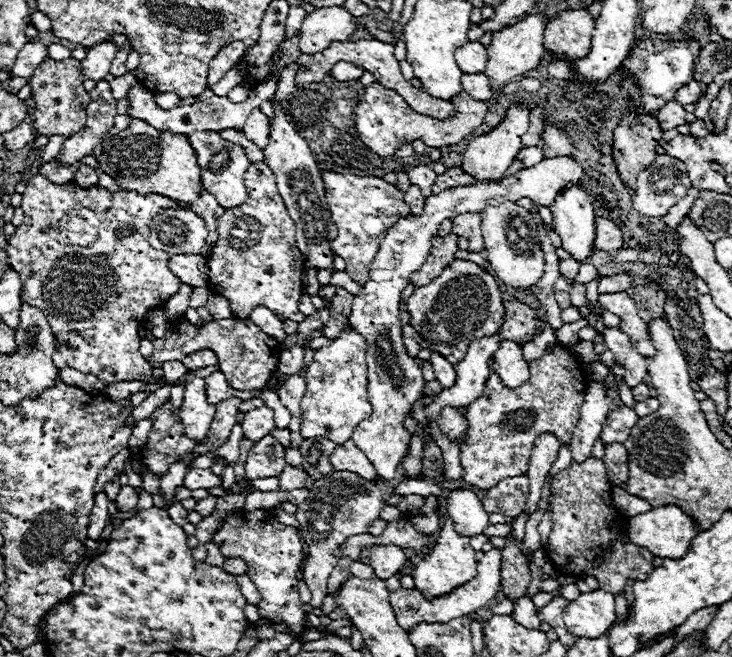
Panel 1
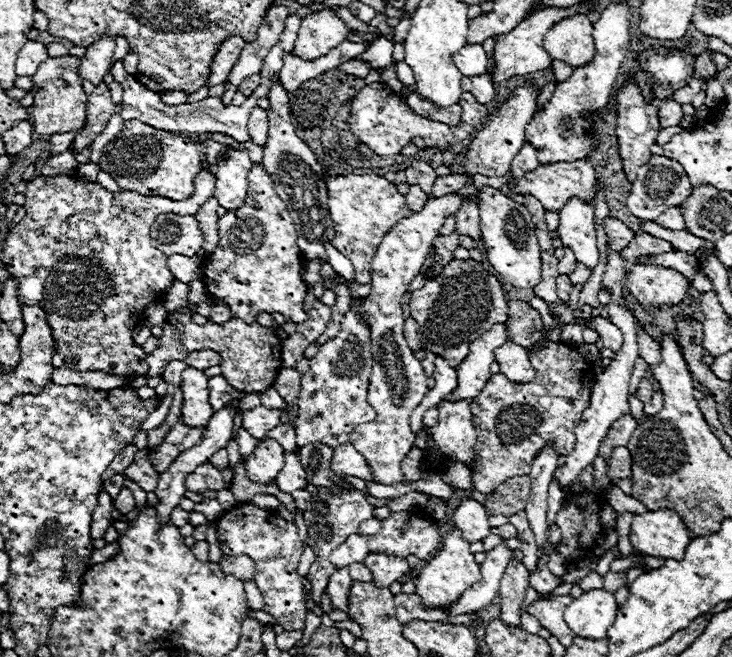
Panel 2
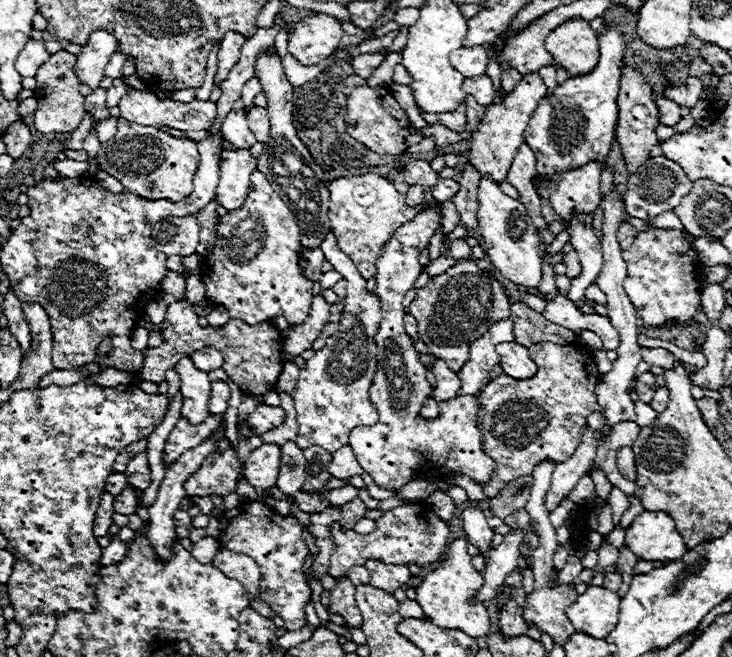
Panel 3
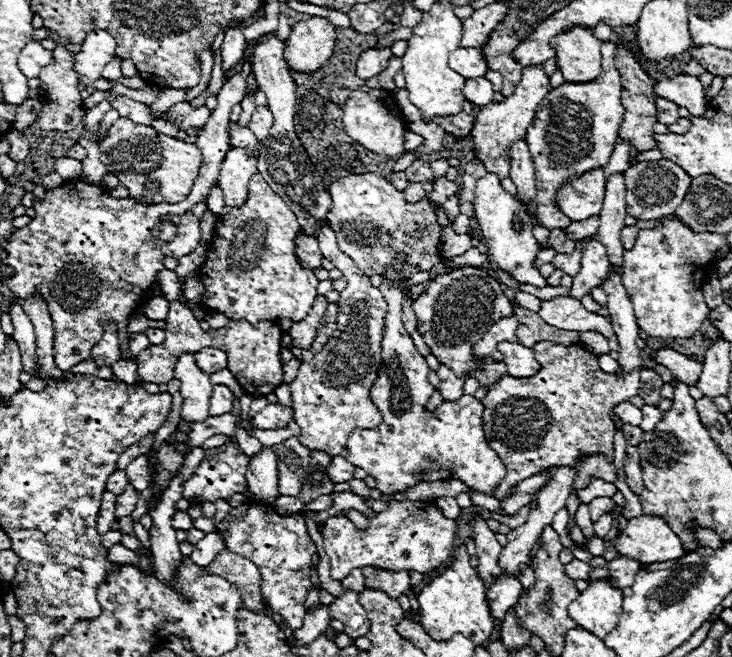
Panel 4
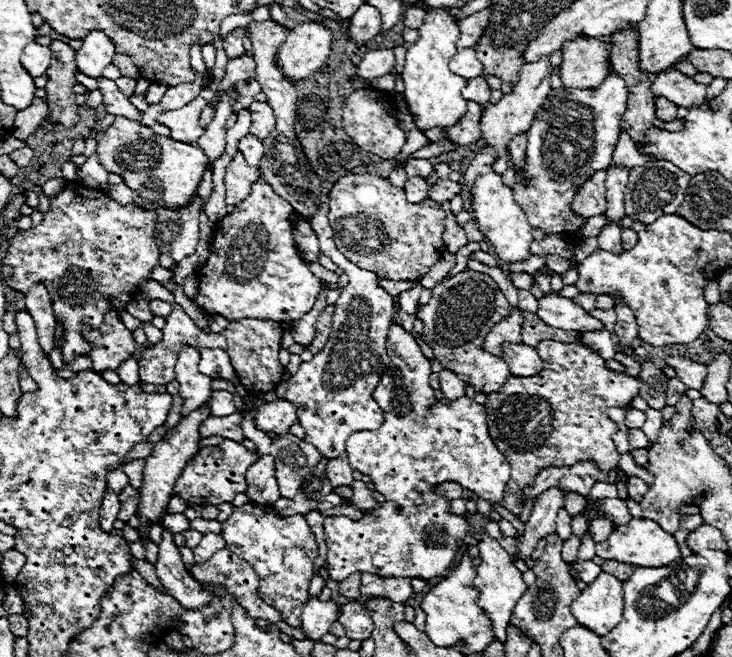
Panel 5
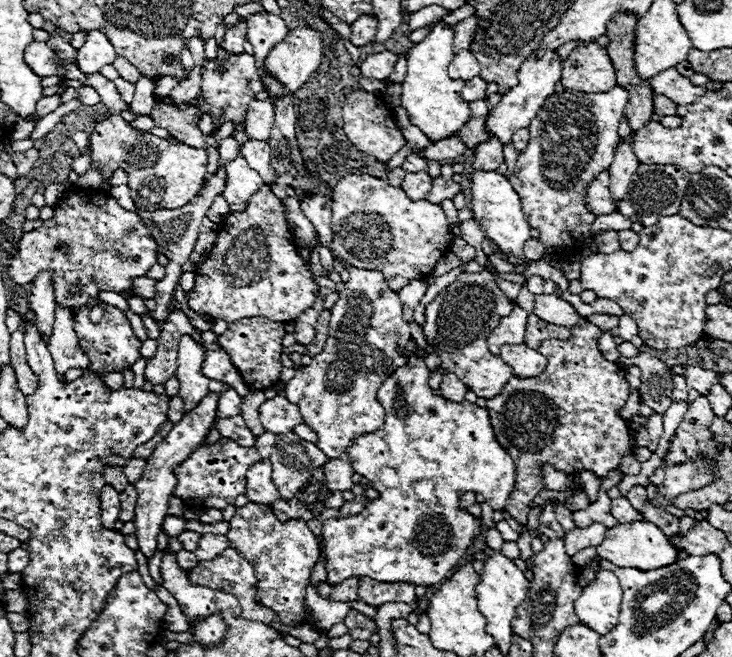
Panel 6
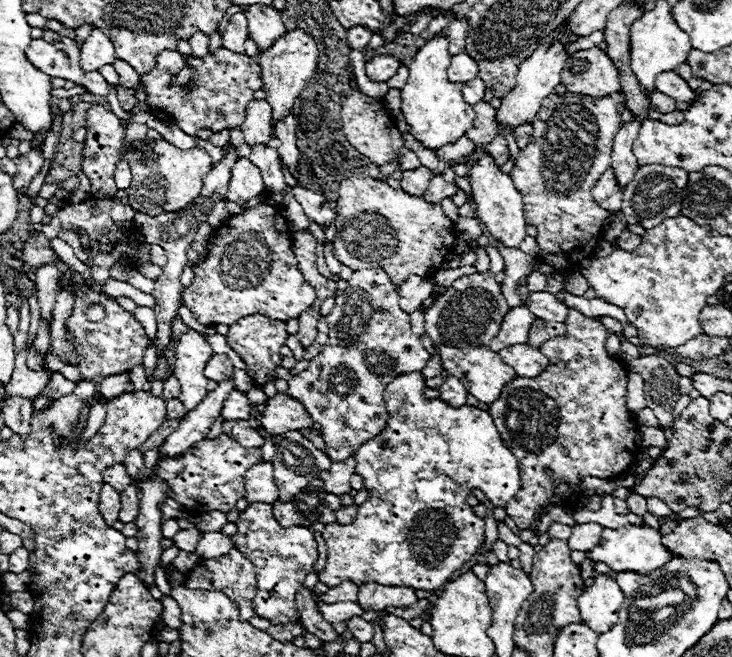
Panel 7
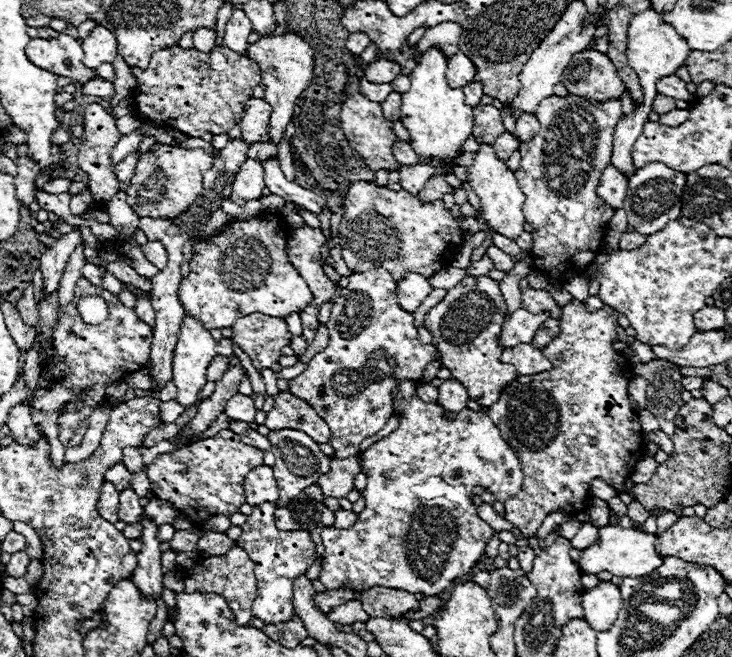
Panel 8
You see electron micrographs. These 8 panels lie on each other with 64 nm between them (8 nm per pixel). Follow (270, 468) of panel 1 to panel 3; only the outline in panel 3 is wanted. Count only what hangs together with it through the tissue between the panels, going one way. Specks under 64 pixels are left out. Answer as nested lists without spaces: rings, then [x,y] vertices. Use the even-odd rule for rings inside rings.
[[[262,444],[246,458],[244,476],[256,488],[256,496],[270,498],[268,490],[276,486],[280,470],[280,446],[278,444]]]

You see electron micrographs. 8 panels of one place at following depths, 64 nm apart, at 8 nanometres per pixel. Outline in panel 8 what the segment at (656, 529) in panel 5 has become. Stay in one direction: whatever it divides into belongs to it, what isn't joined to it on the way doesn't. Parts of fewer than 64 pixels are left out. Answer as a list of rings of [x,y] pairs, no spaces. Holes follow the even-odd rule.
[[[604,526],[598,530],[598,540],[590,548],[584,548],[580,554],[580,570],[586,574],[595,574],[598,572],[612,572],[614,576],[646,576],[654,572],[660,564],[662,558],[656,554],[654,548],[656,536],[648,532],[638,532],[634,528],[622,528],[622,526]]]

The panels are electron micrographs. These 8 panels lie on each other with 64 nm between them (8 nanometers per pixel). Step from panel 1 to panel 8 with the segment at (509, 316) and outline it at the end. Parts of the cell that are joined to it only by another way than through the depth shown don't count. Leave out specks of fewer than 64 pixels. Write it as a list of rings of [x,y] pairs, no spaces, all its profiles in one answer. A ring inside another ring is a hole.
[[[548,320],[546,324],[542,324],[542,328],[536,332],[536,336],[534,336],[534,340],[530,342],[534,348],[544,348],[548,342],[552,342],[554,340],[554,336],[556,334],[560,334],[560,324],[558,324],[558,320]]]

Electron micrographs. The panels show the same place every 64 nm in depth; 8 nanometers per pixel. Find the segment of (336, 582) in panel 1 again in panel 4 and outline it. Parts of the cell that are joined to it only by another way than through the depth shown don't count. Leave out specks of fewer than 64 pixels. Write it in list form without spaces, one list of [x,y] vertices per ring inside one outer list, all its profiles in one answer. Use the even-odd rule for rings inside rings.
[[[342,592],[340,598],[336,598],[330,604],[330,616],[340,620],[346,628],[344,632],[356,640],[358,636],[366,636],[370,628],[370,620],[366,616],[366,610],[358,602],[358,594],[352,592]]]

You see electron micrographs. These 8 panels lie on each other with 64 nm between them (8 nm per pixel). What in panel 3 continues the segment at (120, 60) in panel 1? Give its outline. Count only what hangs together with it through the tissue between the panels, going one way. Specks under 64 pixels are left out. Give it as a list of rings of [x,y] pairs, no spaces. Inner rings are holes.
[[[122,76],[120,78],[126,86],[128,86],[128,96],[124,96],[118,102],[120,108],[120,116],[136,122],[136,124],[144,124],[144,126],[172,126],[178,130],[208,130],[212,126],[212,120],[216,118],[216,104],[208,102],[208,100],[194,100],[194,102],[172,102],[172,100],[158,100],[156,94],[150,94],[146,90],[134,90],[128,84],[128,77]],[[232,110],[232,112],[226,116],[226,120],[224,120],[224,124],[222,124],[222,134],[224,134],[224,138],[226,138],[230,144],[234,144],[236,148],[248,148],[248,150],[250,150],[250,146],[256,144],[256,138],[254,138],[254,134],[250,132],[250,128],[248,128],[248,124],[246,124],[244,110],[240,110],[240,112],[234,112],[234,110]]]

